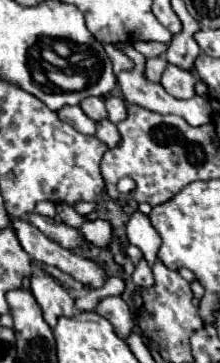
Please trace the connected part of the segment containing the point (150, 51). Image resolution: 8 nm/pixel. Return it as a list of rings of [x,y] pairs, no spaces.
[[[135,41],[133,47],[143,53],[145,57],[159,57],[167,51],[167,45],[165,43],[153,43],[153,41]]]

